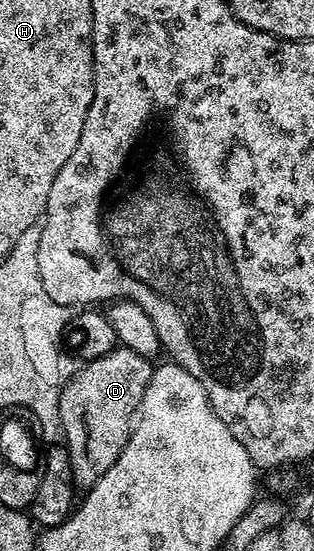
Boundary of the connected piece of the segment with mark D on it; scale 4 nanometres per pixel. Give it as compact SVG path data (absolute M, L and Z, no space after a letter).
M116 345L108 354L102 354L100 358L92 358L84 361L76 369L76 372L65 384L65 388L59 397L59 421L58 429L63 429L62 441L69 452L69 464L73 468L73 480L80 491L90 490L93 484L113 464L117 464L117 456L125 448L125 444L131 435L133 419L138 415L141 396L145 396L145 388L151 379L152 363L145 356L133 352L129 348Z

